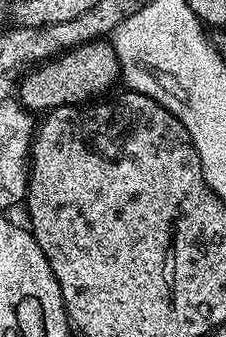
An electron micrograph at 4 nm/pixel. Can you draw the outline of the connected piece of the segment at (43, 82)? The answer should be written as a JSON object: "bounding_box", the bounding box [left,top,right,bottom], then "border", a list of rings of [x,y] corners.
{"bounding_box":[17,41,120,112],"border":[[[100,41],[98,46],[99,50],[91,50],[95,48],[68,50],[58,55],[54,60],[47,60],[36,65],[32,69],[35,71],[20,84],[17,101],[26,110],[50,112],[58,106],[81,106],[106,95],[108,93],[106,90],[114,82],[120,81],[119,61],[117,60],[117,52],[112,48],[110,41]]]}

